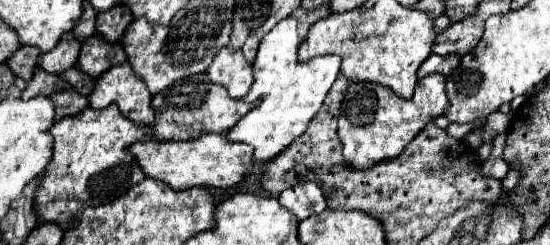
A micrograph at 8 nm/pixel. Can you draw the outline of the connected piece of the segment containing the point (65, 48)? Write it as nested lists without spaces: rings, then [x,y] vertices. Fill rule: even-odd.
[[[68,33],[68,35],[64,35],[60,39],[60,43],[52,51],[40,55],[38,67],[42,67],[48,73],[60,75],[66,69],[70,69],[70,67],[76,65],[78,53],[80,53],[80,43],[78,43],[78,39],[72,33]]]

